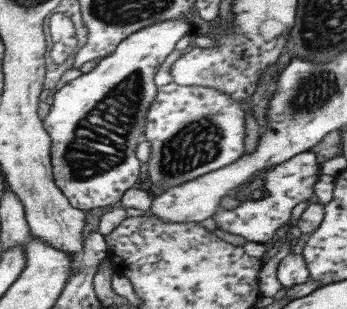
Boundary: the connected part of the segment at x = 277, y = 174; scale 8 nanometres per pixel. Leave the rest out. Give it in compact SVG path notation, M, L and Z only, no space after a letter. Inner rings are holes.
M304 151L294 155L280 165L274 166L272 170L263 175L263 186L268 192L267 196L256 198L249 193L245 186L231 193L232 197L240 199L240 204L232 209L224 209L218 206L216 214L213 215L217 228L241 236L247 242L263 243L272 241L276 237L276 231L293 220L296 215L296 205L302 201L309 202L310 197L316 191L316 182L320 179L320 162L311 151Z

